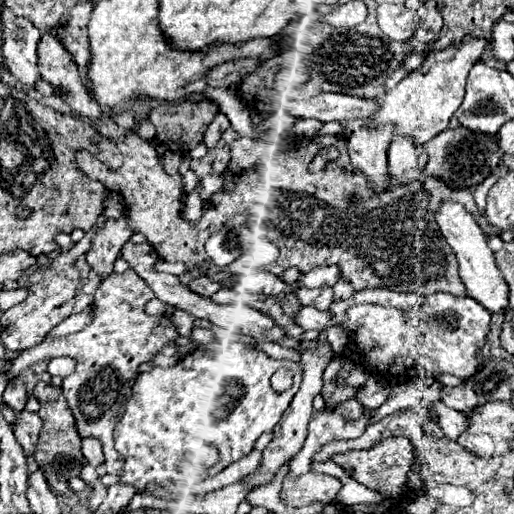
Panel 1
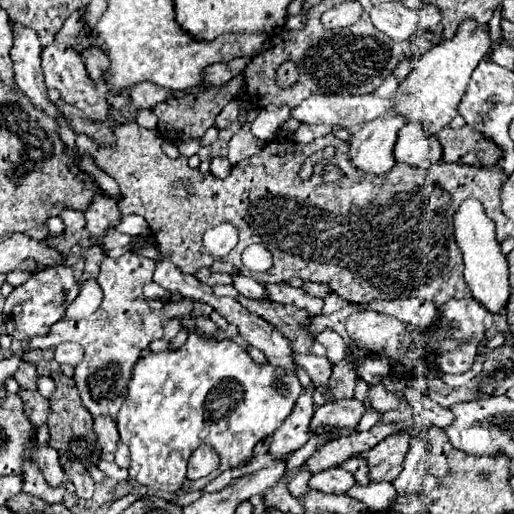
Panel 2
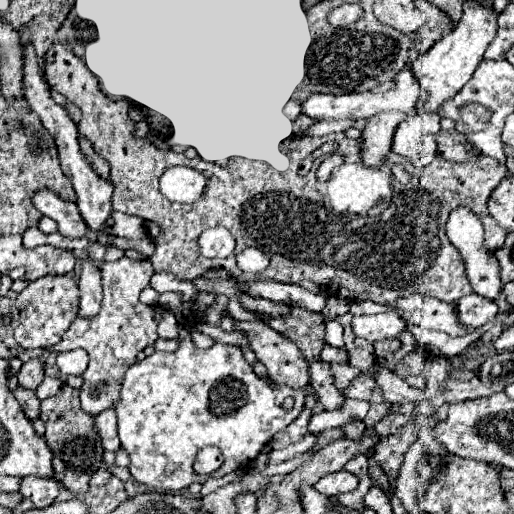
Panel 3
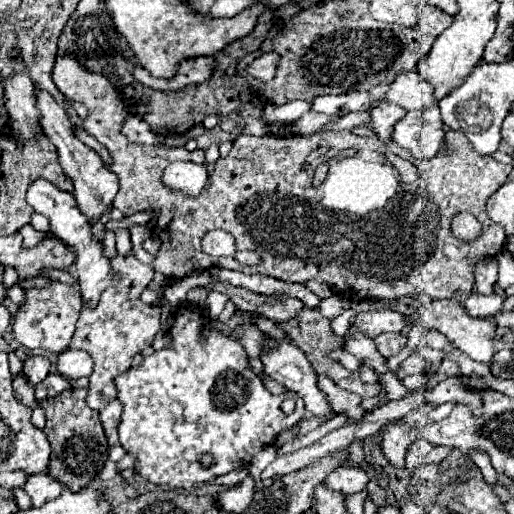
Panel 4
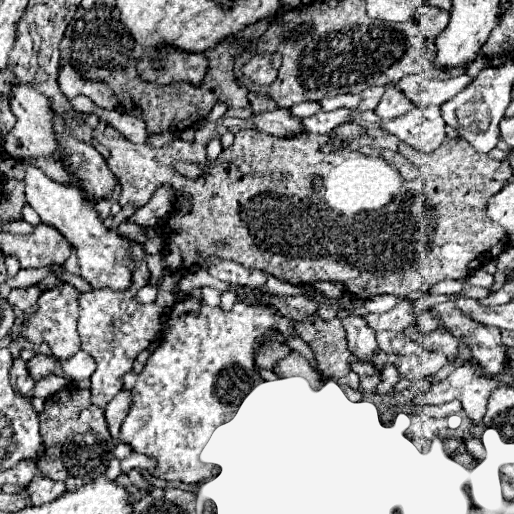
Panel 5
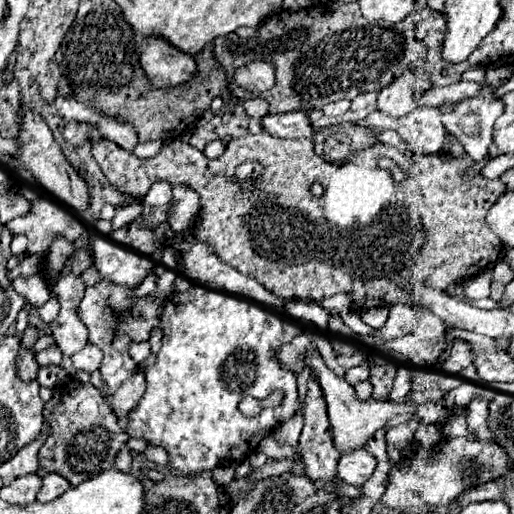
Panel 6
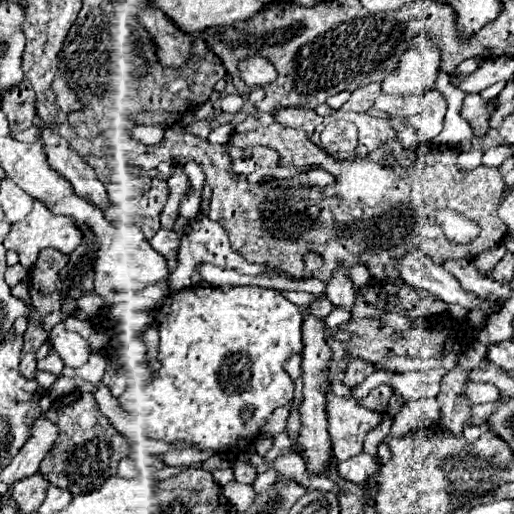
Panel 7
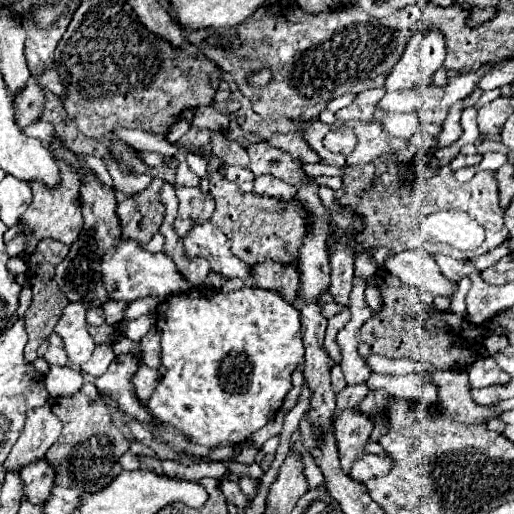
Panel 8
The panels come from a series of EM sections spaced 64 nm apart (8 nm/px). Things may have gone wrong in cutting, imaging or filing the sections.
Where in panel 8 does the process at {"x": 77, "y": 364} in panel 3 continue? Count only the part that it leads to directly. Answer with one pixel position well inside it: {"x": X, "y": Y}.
{"x": 103, "y": 356}

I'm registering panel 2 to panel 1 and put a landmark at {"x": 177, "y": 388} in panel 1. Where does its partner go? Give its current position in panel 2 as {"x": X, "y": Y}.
{"x": 177, "y": 380}

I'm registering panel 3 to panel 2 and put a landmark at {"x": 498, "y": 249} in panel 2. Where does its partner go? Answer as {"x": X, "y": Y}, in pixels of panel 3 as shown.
{"x": 491, "y": 249}

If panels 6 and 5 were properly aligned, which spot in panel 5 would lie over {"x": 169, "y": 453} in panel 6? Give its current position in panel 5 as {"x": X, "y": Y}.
{"x": 166, "y": 460}

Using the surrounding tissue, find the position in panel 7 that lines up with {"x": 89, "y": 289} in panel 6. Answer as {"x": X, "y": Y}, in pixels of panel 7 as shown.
{"x": 84, "y": 303}

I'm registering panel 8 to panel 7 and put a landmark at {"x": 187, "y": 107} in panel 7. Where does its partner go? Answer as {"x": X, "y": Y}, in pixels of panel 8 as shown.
{"x": 187, "y": 111}

